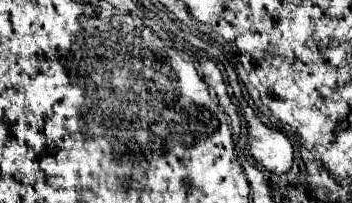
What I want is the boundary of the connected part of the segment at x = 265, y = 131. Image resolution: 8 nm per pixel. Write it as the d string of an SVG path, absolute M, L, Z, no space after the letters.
M249 106L241 108L243 116L247 120L249 130L249 152L251 156L269 172L273 174L285 174L289 172L293 164L293 146L289 138L277 130L267 128Z

